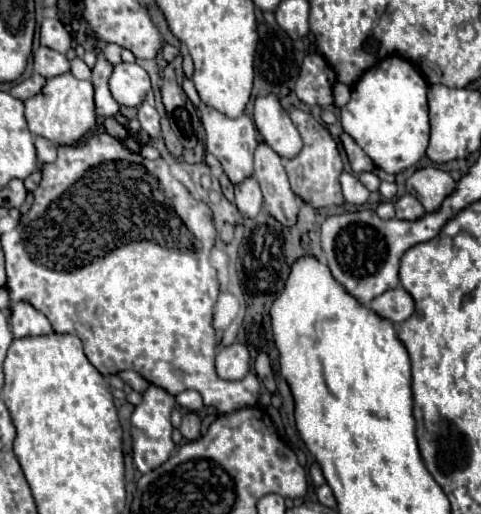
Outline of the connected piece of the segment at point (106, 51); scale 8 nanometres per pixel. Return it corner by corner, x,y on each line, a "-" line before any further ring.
107,43
107,45
103,47
103,55
105,55
105,59
107,59
111,65
117,65
117,63
121,61
121,47
115,45
115,43

